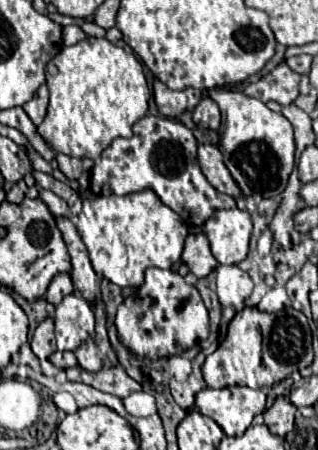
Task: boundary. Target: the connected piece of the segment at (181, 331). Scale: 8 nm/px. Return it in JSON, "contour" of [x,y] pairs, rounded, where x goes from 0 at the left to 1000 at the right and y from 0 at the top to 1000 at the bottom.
{"contour":[[[462,598],[456,629],[374,678],[362,700],[368,749],[431,793],[475,802],[569,789],[660,740],[657,696],[626,647],[538,598]]]}

